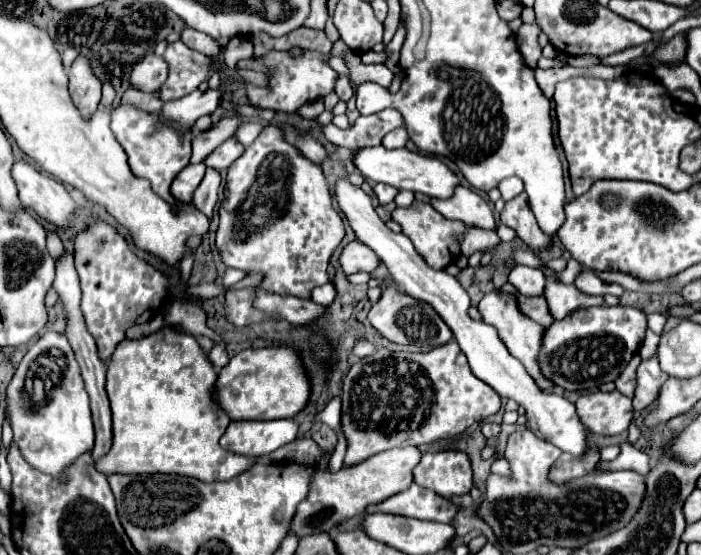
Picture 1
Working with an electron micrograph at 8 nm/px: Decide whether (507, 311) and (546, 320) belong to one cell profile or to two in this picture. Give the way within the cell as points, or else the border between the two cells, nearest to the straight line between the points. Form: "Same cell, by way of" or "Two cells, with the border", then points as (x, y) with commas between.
Two cells, with the border (498, 290), (514, 297), (519, 310), (532, 321), (542, 325), (545, 330)

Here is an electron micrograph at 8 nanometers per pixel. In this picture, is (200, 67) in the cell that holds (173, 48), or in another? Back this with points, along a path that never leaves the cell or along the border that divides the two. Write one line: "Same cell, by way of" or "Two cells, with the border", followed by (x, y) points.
Same cell, by way of (183, 60)

